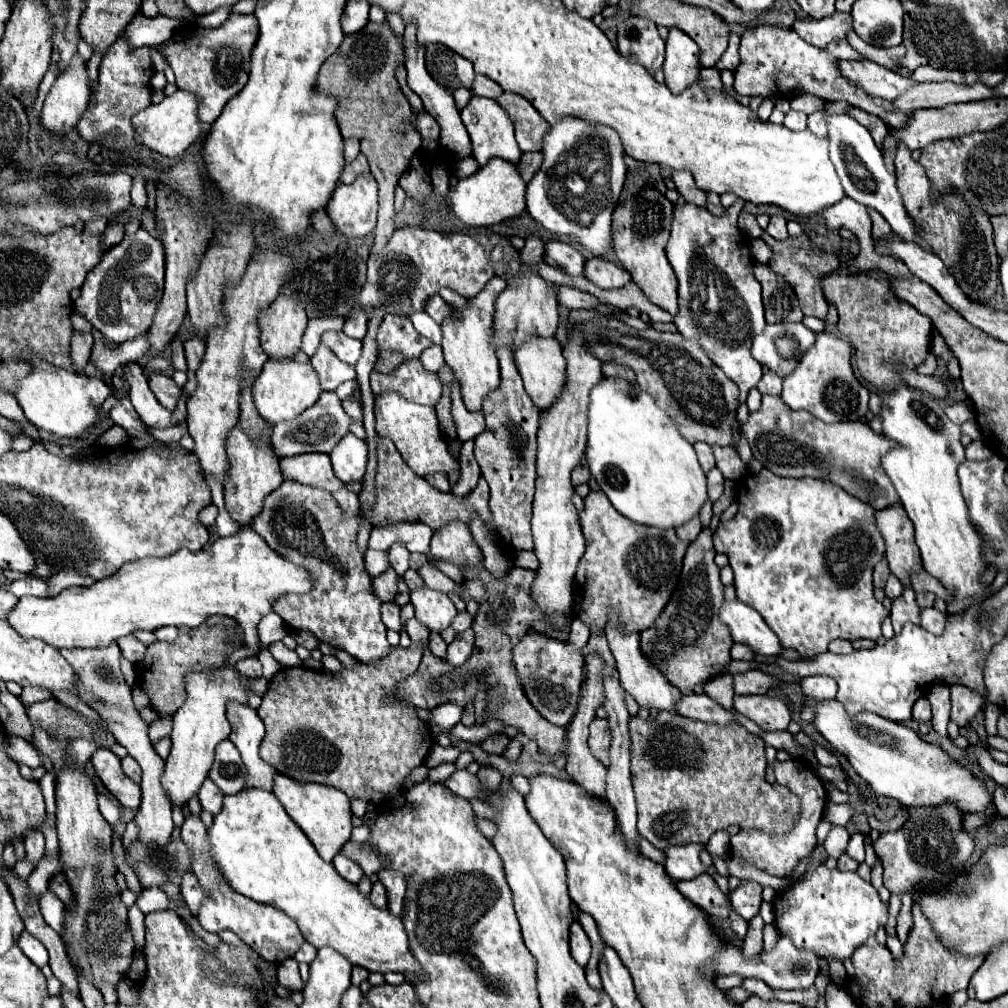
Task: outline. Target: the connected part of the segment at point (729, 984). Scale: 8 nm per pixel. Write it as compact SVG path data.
M731 974L731 976L719 976L719 980L717 980L717 986L721 988L721 990L729 990L729 988L735 988L735 986L741 986L741 982L743 982L743 976L737 976L737 974Z

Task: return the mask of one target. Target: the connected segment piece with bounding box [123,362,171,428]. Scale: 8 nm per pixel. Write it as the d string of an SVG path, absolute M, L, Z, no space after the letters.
M129 362L123 366L123 378L129 386L129 398L135 406L139 418L147 428L167 428L171 426L171 414L155 400L153 392L147 386L147 378L143 368L137 362Z

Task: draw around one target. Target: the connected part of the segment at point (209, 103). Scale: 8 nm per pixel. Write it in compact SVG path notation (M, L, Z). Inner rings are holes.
M229 14L229 18L219 28L199 28L195 24L183 32L177 32L163 44L169 66L177 78L177 86L185 92L193 92L199 100L197 116L201 122L213 124L219 118L223 106L247 84L251 50L257 42L257 36L259 28L255 14Z

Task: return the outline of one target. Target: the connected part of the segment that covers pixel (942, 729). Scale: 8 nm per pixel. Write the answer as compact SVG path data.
M945 682L935 684L935 688L931 688L927 698L933 708L933 728L937 730L939 736L947 736L947 722L949 722L949 708L951 708L947 684Z

